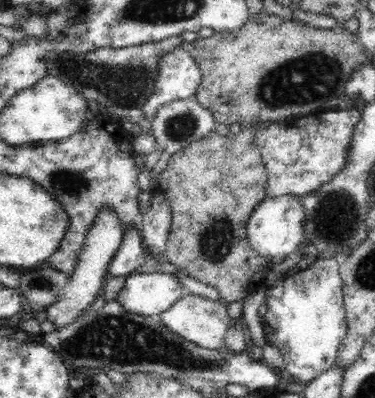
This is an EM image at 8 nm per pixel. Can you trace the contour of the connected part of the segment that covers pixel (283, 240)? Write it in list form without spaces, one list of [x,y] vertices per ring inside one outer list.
[[[296,193],[266,197],[252,211],[247,224],[247,238],[253,250],[270,263],[284,261],[302,245],[306,234],[306,208],[303,208],[302,198]]]

